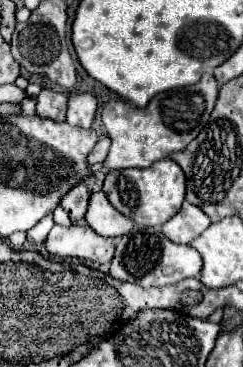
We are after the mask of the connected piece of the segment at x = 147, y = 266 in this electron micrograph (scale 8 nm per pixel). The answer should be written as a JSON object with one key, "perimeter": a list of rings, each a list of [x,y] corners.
{"perimeter":[[[135,226],[129,234],[121,236],[115,248],[115,256],[111,262],[111,276],[117,280],[135,282],[135,284],[141,284],[143,288],[149,288],[149,286],[175,284],[179,280],[199,276],[201,266],[203,266],[201,256],[193,250],[193,246],[173,244],[161,234],[159,226],[153,226],[153,228]]]}

